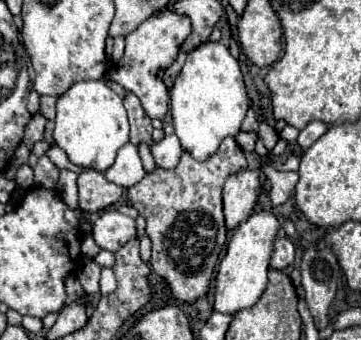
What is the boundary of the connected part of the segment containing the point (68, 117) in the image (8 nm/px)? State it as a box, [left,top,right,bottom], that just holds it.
[55,81,129,171]

